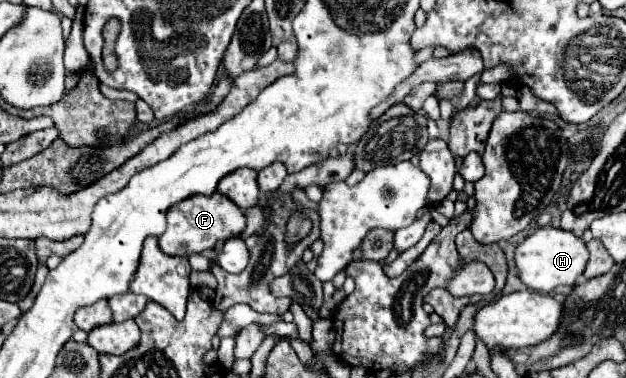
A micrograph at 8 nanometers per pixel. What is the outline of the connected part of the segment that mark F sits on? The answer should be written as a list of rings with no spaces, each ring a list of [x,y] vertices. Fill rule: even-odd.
[[[215,191],[211,197],[187,197],[187,201],[181,201],[167,211],[167,229],[159,237],[159,247],[167,255],[189,257],[193,253],[207,253],[219,241],[241,237],[245,227],[247,219],[243,211],[229,197],[223,197],[223,193]]]

